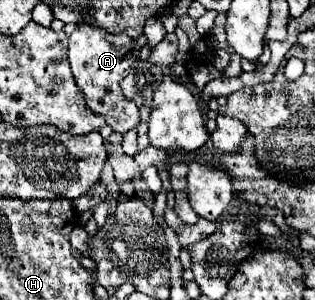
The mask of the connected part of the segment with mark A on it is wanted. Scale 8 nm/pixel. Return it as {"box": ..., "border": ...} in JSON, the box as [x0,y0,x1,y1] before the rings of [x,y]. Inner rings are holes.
{"box":[68,25,140,133],"border":[[[80,25],[70,35],[68,61],[72,65],[74,81],[84,95],[84,103],[92,113],[102,115],[112,131],[118,133],[126,133],[140,123],[136,103],[126,99],[120,89],[120,81],[128,75],[132,63],[138,61],[138,55],[140,49],[136,47],[136,41],[124,33],[104,33],[92,25]]]}

